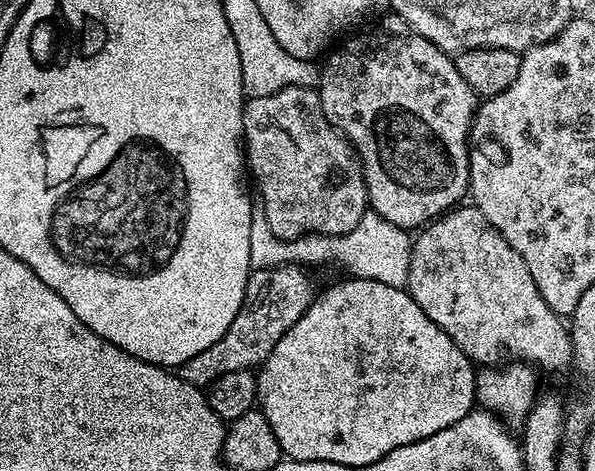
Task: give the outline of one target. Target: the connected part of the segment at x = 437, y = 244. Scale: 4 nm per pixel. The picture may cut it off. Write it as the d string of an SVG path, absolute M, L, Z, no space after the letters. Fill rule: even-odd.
M454 208L428 222L416 234L418 237L412 242L409 260L407 291L415 303L423 307L423 315L439 326L478 366L497 367L505 362L532 363L545 369L568 370L573 364L573 340L562 318L553 313L543 295L539 295L539 287L535 279L531 279L527 263L523 263L519 251L515 251L507 239L503 239L503 235L499 235L499 231L487 223L477 208L461 208Z

